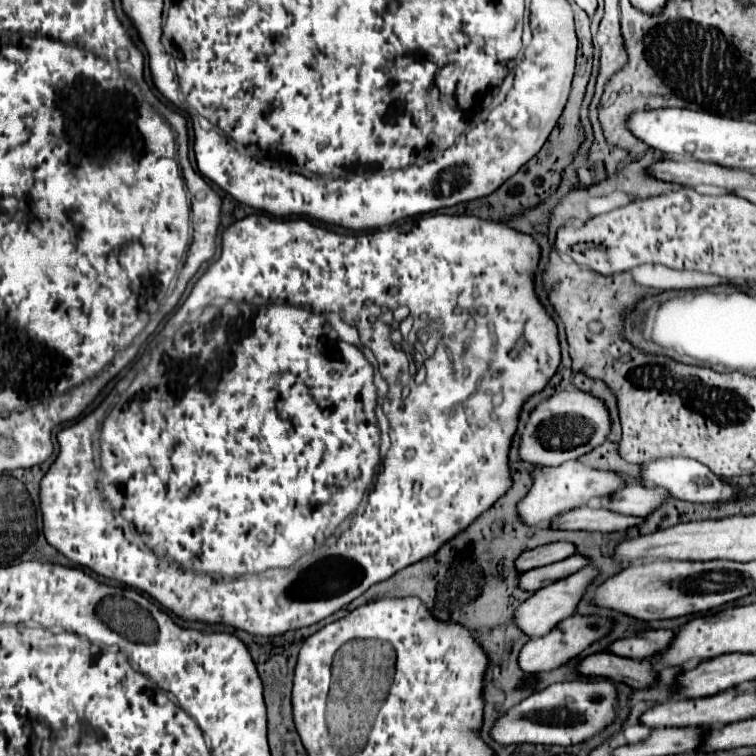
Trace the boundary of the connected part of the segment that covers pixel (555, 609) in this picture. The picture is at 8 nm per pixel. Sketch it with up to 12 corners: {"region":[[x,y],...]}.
{"region":[[591,567],[559,579],[513,613],[529,637],[541,637],[571,617]]}

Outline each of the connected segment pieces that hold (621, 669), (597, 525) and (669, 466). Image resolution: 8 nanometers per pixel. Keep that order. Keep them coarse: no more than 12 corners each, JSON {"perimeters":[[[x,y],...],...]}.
{"perimeters":[[[613,653],[589,655],[575,671],[631,689],[655,681],[651,663]],[[575,507],[551,529],[619,531],[641,523],[601,507]],[[659,457],[641,481],[691,503],[733,501],[737,491],[703,463]]]}

